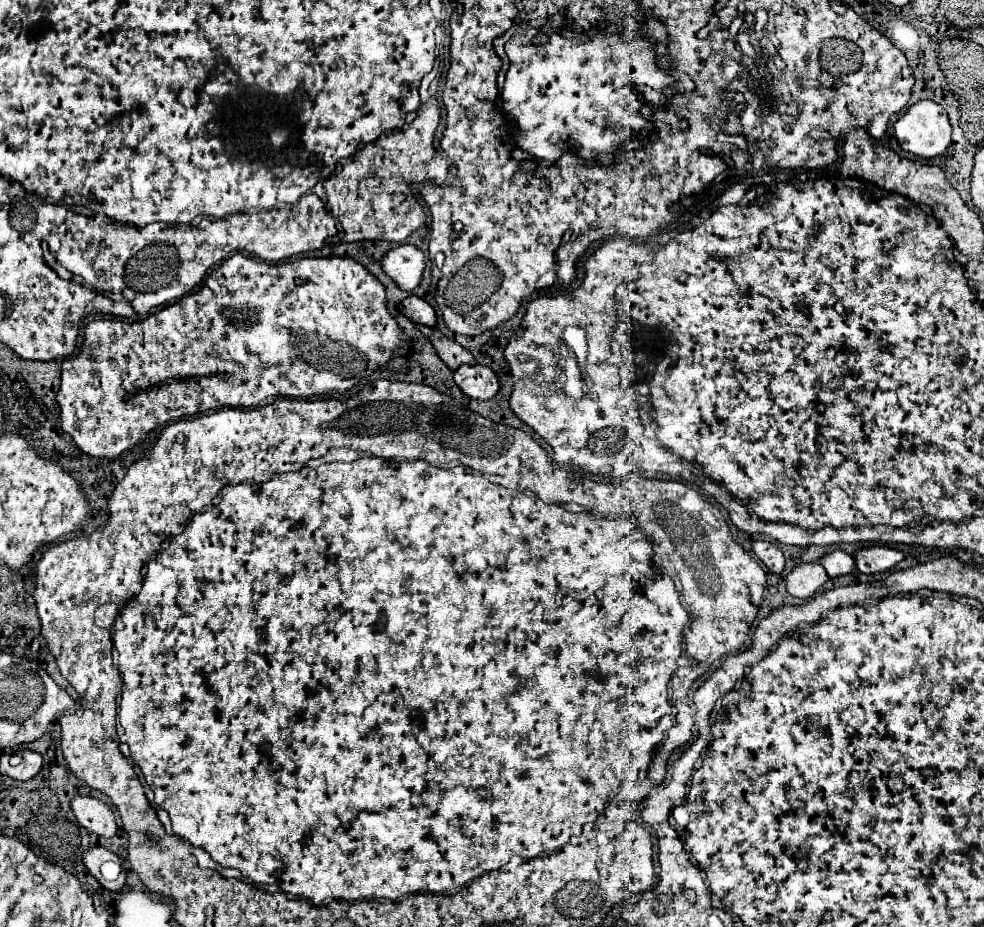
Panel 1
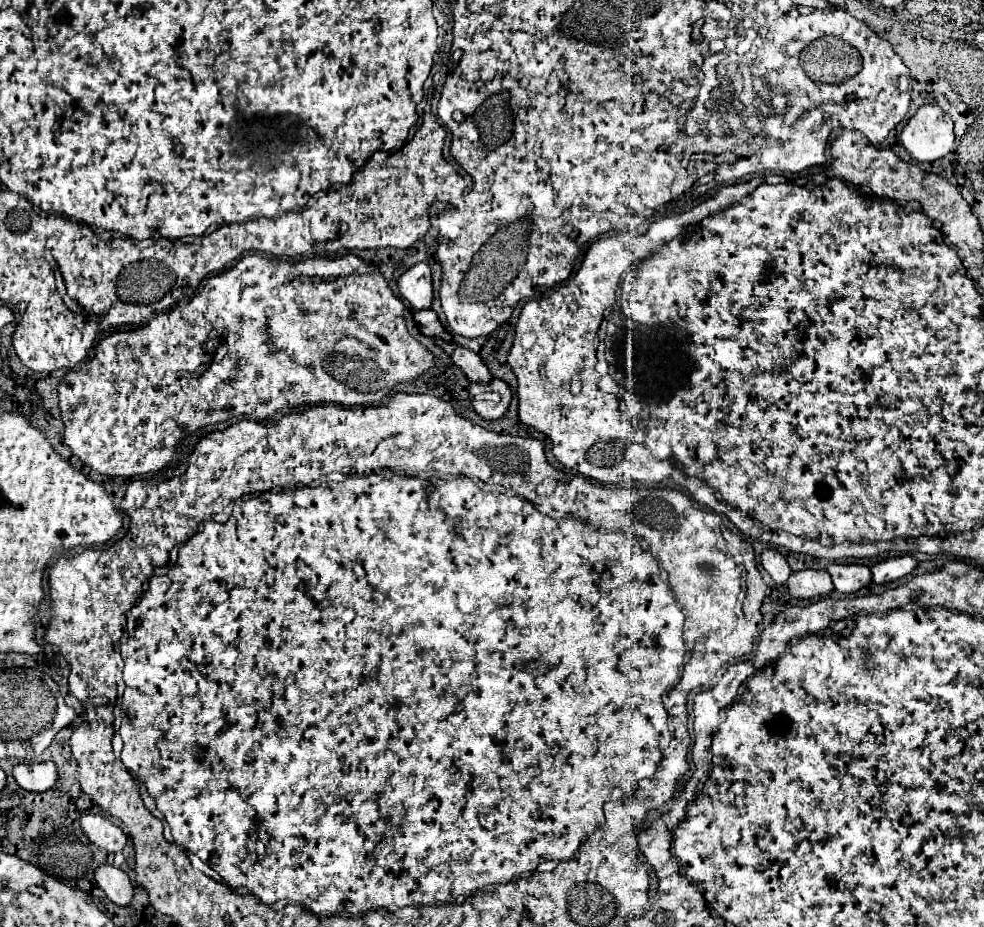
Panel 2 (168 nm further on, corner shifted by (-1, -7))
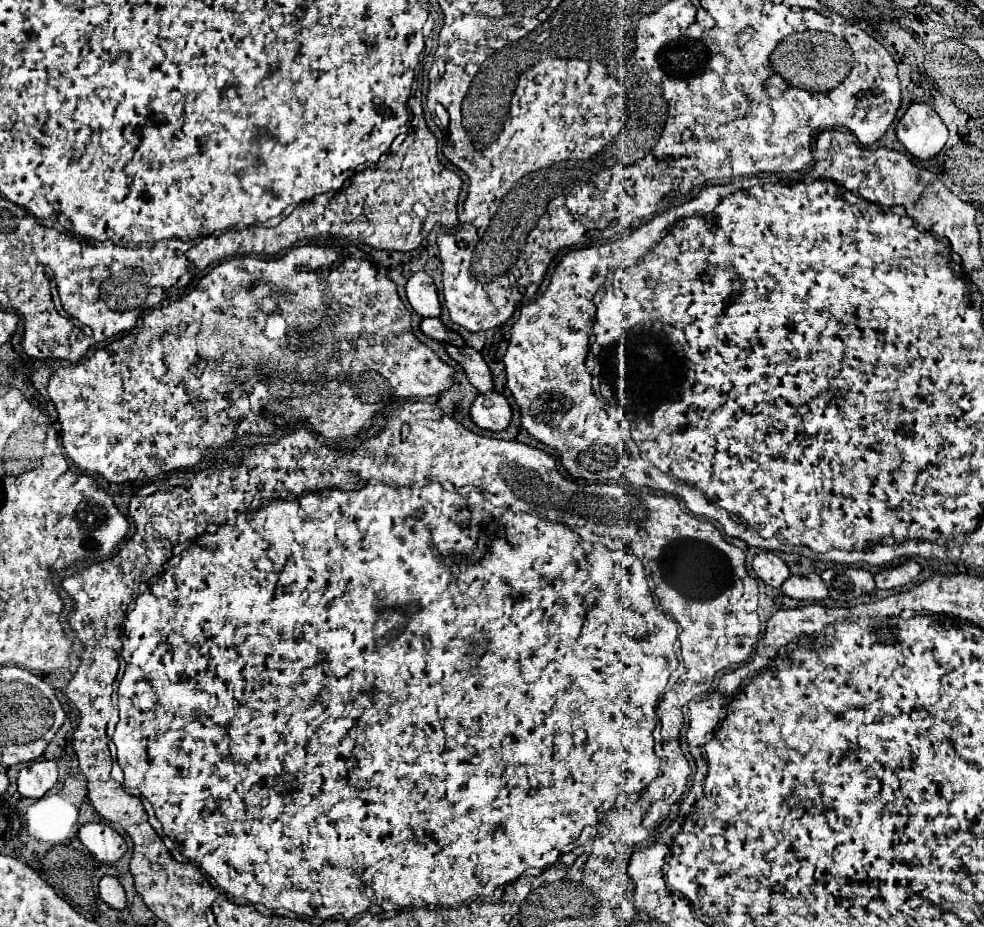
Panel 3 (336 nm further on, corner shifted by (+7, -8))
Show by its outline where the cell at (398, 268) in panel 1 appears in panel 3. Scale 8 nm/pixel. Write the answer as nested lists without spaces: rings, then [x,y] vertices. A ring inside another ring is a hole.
[[[417,271],[405,285],[407,301],[421,317],[439,317],[441,305],[435,293],[435,283],[425,271]]]

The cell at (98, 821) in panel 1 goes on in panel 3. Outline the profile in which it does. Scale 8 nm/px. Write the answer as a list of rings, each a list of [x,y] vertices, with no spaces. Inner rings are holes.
[[[103,823],[81,825],[79,841],[103,863],[115,863],[127,851],[123,837],[113,827]]]

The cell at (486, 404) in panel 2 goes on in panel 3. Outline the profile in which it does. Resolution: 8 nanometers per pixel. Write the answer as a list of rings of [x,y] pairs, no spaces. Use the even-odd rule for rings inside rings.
[[[489,391],[485,395],[479,393],[469,413],[477,427],[489,429],[489,431],[501,431],[511,421],[511,407],[507,399],[497,391]]]

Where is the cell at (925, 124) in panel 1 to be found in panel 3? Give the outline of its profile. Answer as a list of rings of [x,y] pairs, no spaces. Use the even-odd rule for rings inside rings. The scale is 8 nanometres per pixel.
[[[913,103],[897,123],[897,139],[915,159],[933,159],[947,143],[947,127],[927,103]]]

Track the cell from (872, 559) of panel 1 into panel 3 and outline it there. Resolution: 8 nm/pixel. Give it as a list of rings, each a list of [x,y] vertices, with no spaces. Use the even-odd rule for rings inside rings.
[[[909,559],[903,565],[897,565],[897,567],[891,567],[891,569],[883,569],[879,573],[875,573],[875,585],[877,585],[877,589],[903,587],[913,577],[917,577],[919,571],[921,571],[921,565],[917,561],[913,561],[913,559]]]

